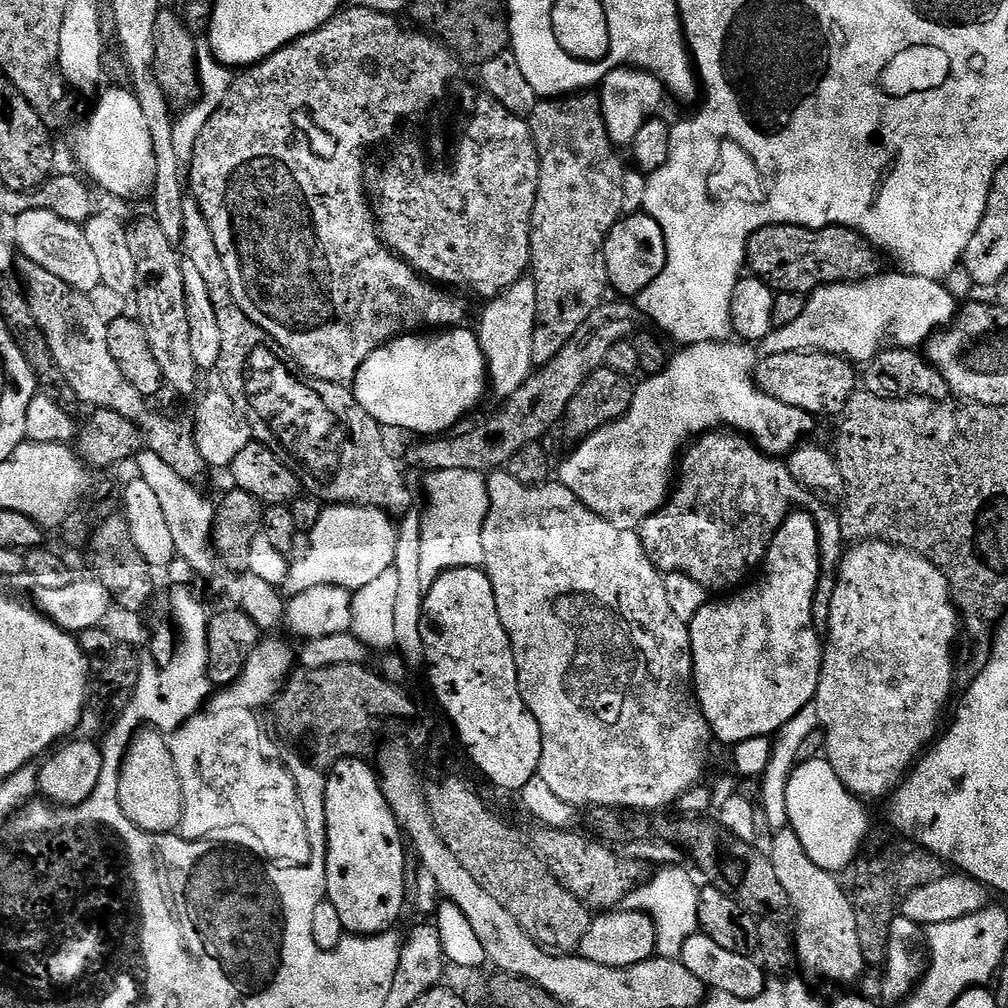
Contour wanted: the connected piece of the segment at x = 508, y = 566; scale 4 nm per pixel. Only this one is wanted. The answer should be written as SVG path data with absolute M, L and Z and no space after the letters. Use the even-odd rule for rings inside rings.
M497 470L487 477L488 481L488 513L486 514L486 522L482 530L482 550L484 551L483 571L488 573L490 578L490 586L494 586L494 602L498 606L498 618L502 618L502 626L506 630L506 634L510 638L510 646L514 654L514 662L518 670L518 686L522 698L526 702L526 706L530 710L530 714L534 714L534 718L538 722L538 726L542 730L542 758L540 759L540 770L538 779L546 782L546 786L550 786L550 790L558 798L562 798L562 802L572 805L577 810L583 808L596 808L595 810L629 810L628 808L640 808L645 813L655 813L655 808L668 808L677 803L684 793L689 792L692 788L697 787L701 783L700 780L704 776L704 767L708 764L708 751L714 745L714 737L710 726L706 722L706 718L700 709L700 703L696 700L696 690L692 678L692 634L689 625L676 617L674 610L670 610L670 598L666 598L666 586L664 585L664 576L659 568L655 568L650 562L650 558L646 554L646 550L642 546L639 535L636 532L627 532L626 530L618 530L618 526L610 526L610 522L606 522L598 514L590 511L578 497L576 497L565 484L559 482L549 482L541 484L535 488L526 486L522 482L518 482L518 478L514 478L506 470Z

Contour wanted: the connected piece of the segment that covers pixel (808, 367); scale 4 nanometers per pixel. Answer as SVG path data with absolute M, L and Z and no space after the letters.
M791 352L764 356L756 365L754 379L766 394L786 402L786 406L798 406L798 410L811 412L816 418L839 417L858 388L858 372L852 361L842 356L832 356L829 352Z

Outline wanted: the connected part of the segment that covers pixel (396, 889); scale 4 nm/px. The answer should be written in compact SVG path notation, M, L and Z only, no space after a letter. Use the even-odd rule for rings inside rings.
M353 758L350 760L340 760L337 764L331 765L330 771L327 773L326 782L326 861L325 876L328 882L327 903L334 906L334 910L338 910L338 918L342 918L342 926L345 933L355 934L357 936L379 936L381 932L386 932L397 927L396 919L404 912L404 871L408 868L408 856L404 853L406 849L406 837L400 830L400 823L396 821L396 815L390 810L390 806L386 802L386 798L380 789L379 775L371 763L368 764L364 758Z

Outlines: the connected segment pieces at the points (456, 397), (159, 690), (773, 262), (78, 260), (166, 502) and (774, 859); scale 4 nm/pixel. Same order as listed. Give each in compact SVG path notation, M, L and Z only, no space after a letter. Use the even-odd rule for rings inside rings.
M457 326L451 330L440 330L435 334L405 334L397 336L388 344L383 344L378 350L374 350L370 354L370 358L366 358L366 362L362 362L362 366L358 370L354 381L354 391L357 402L362 406L362 410L366 410L366 414L370 414L385 429L401 428L404 432L417 432L420 438L435 438L441 434L447 433L449 430L455 429L456 424L463 418L467 412L472 412L476 408L476 403L484 396L484 391L489 391L490 373L488 371L488 361L484 358L484 351L480 348L480 337L475 331L472 332L468 326Z
M180 584L172 592L168 604L172 607L171 623L174 625L175 631L178 633L178 643L175 645L175 652L172 660L163 666L141 667L140 677L138 678L138 686L134 690L132 700L124 707L124 711L115 717L116 720L112 724L112 729L107 729L106 735L101 741L101 752L103 754L103 766L101 777L95 790L100 792L100 796L96 796L96 804L100 804L100 808L104 808L104 812L112 812L112 808L116 808L116 804L112 804L112 788L119 786L119 774L124 758L128 753L129 744L132 737L143 729L145 726L151 726L164 734L171 734L177 728L188 721L194 713L200 711L205 704L208 703L214 692L214 685L208 678L208 621L210 612L200 605L200 600L187 588L186 585Z
M797 224L768 225L748 240L746 268L776 292L811 294L822 284L851 284L881 271L881 253L852 228L803 228Z
M45 208L20 213L15 217L14 224L14 244L25 259L42 266L42 270L50 270L50 274L62 278L66 286L79 292L92 294L95 293L95 288L101 287L102 274L98 261L91 246L86 243L86 234L81 225L66 222L66 218L60 218L58 214Z
M144 450L135 457L134 465L138 471L139 479L154 490L158 497L158 503L162 506L162 514L166 517L166 526L170 526L170 535L174 538L176 555L182 561L185 560L200 576L212 576L216 572L216 556L218 552L210 543L212 540L212 529L216 522L215 503L211 504L202 493L196 489L197 485L191 480L184 480L158 454ZM141 454L141 456L140 456ZM209 544L209 545L208 545Z
M784 827L772 837L774 838L770 859L778 874L778 882L782 882L786 894L790 894L794 913L794 943L798 968L805 972L805 977L813 976L816 980L833 980L836 984L854 983L863 974L864 968L866 969L866 950L862 942L858 942L858 922L849 893L836 881L839 879L833 873L822 870L822 866L810 862L810 854L806 854L802 842L798 842L798 834L794 834L792 828Z

